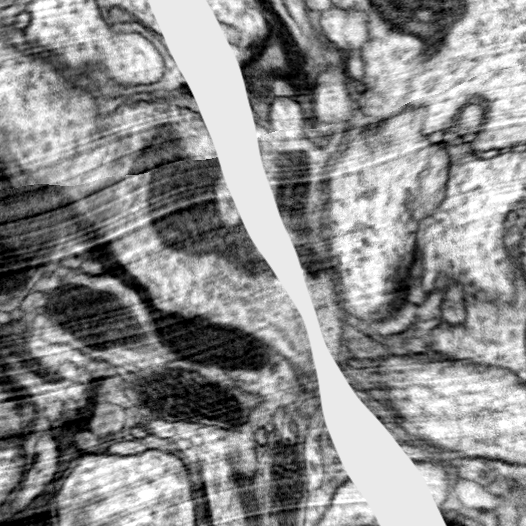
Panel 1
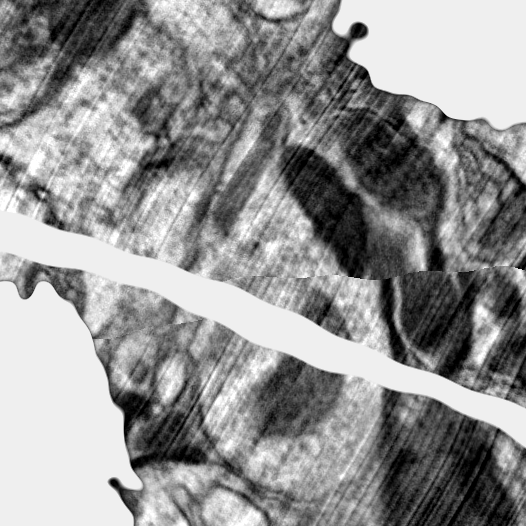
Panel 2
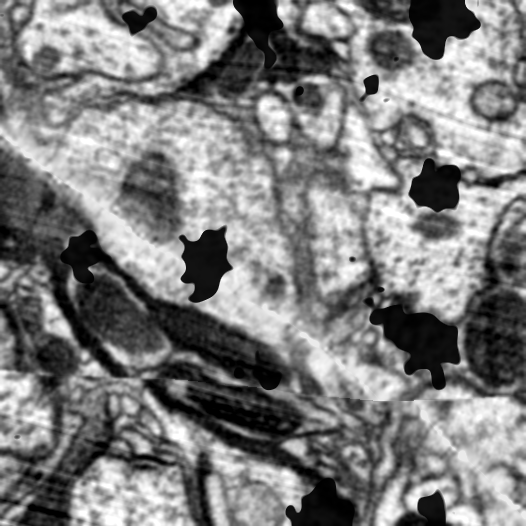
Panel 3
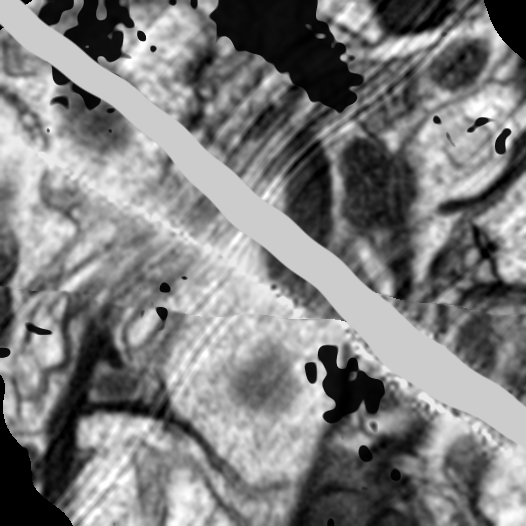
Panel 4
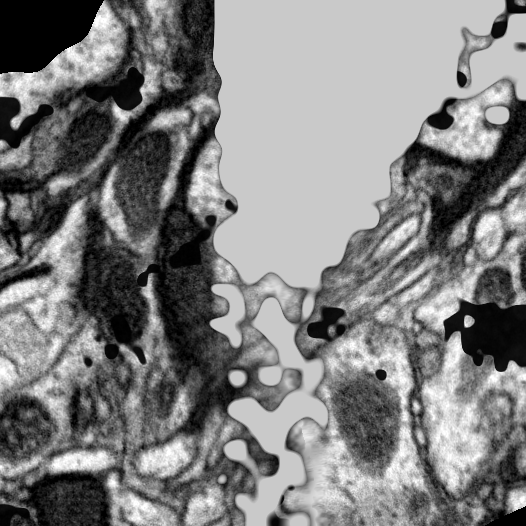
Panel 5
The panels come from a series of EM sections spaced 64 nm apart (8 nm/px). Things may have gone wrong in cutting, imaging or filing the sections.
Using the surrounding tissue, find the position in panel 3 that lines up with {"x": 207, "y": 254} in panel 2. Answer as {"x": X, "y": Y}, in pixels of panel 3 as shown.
{"x": 267, "y": 231}

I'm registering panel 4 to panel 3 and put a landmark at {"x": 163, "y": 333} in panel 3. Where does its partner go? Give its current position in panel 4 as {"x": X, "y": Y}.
{"x": 309, "y": 299}

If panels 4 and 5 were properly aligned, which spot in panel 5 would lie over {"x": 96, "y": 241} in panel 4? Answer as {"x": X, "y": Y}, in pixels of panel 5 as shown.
{"x": 396, "y": 305}

